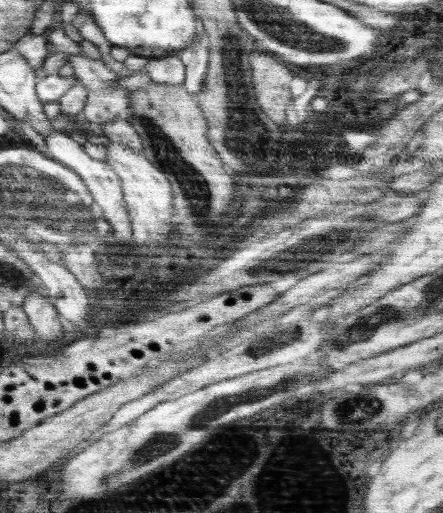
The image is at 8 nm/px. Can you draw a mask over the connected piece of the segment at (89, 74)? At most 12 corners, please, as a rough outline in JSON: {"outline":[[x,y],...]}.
{"outline":[[69,56],[87,89],[79,120],[129,123],[135,90],[101,60]]}

